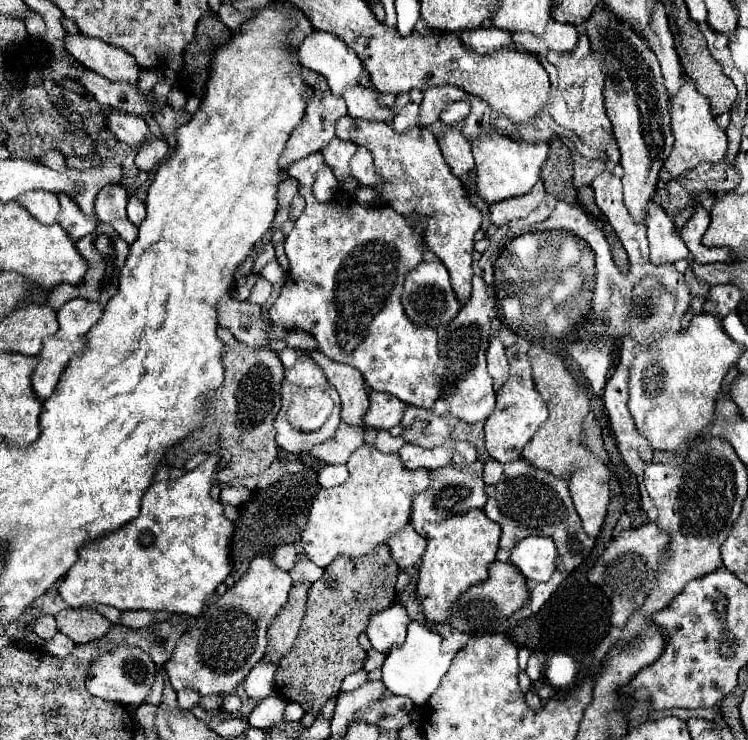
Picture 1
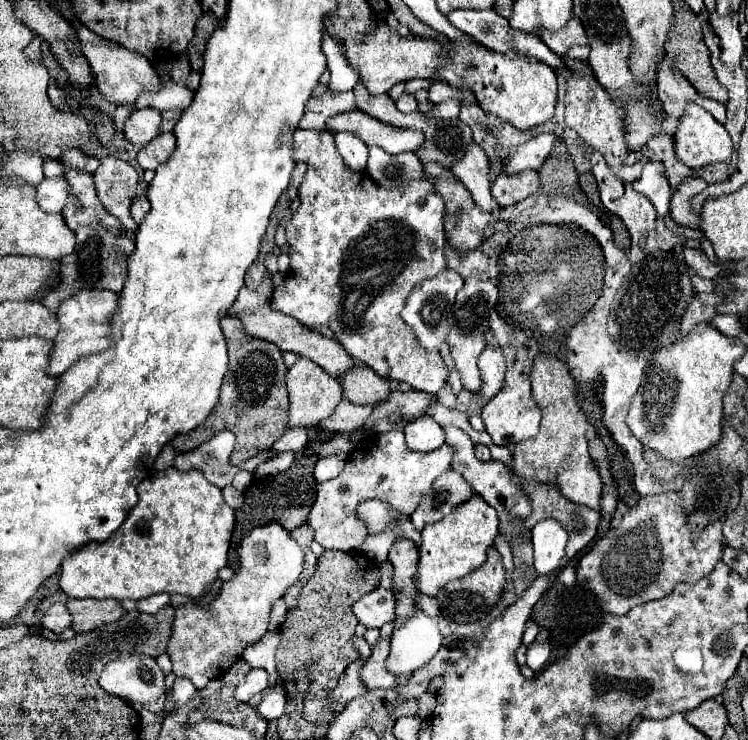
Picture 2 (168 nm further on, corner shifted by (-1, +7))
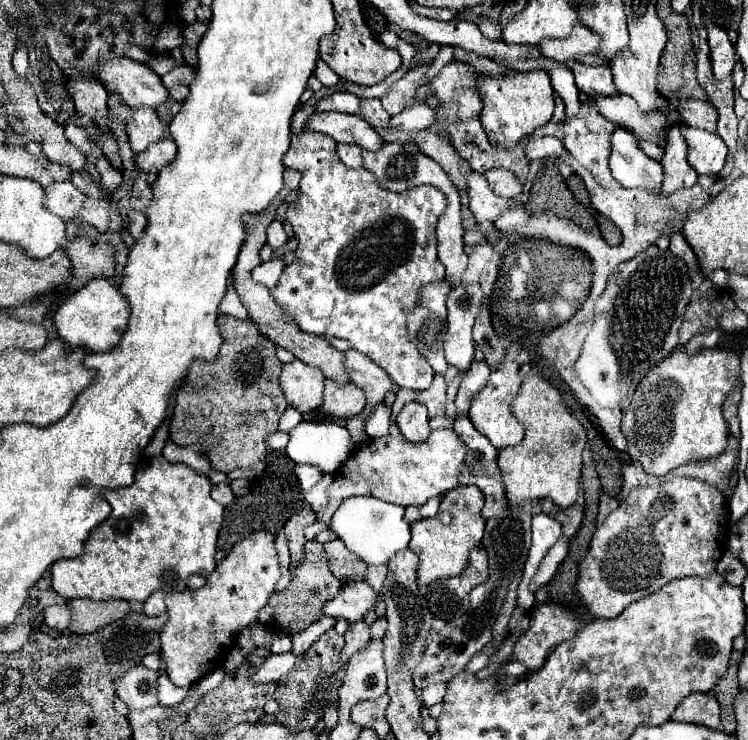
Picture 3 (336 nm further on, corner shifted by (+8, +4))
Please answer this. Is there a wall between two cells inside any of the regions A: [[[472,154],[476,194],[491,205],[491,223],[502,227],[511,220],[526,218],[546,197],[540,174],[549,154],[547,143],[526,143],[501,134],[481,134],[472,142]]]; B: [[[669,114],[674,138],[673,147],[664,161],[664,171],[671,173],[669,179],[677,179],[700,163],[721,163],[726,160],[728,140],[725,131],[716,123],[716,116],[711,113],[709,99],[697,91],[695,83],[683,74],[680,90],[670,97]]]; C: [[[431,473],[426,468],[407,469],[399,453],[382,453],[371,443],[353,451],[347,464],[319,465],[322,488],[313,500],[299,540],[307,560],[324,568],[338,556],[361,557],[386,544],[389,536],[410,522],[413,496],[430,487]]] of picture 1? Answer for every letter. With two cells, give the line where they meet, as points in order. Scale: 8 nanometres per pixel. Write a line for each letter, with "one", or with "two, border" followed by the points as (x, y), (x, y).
A: two, border (539, 180), (527, 193), (519, 194), (516, 197), (503, 198), (491, 205)
B: one
C: two, border (346, 464), (347, 478), (336, 486), (322, 488)

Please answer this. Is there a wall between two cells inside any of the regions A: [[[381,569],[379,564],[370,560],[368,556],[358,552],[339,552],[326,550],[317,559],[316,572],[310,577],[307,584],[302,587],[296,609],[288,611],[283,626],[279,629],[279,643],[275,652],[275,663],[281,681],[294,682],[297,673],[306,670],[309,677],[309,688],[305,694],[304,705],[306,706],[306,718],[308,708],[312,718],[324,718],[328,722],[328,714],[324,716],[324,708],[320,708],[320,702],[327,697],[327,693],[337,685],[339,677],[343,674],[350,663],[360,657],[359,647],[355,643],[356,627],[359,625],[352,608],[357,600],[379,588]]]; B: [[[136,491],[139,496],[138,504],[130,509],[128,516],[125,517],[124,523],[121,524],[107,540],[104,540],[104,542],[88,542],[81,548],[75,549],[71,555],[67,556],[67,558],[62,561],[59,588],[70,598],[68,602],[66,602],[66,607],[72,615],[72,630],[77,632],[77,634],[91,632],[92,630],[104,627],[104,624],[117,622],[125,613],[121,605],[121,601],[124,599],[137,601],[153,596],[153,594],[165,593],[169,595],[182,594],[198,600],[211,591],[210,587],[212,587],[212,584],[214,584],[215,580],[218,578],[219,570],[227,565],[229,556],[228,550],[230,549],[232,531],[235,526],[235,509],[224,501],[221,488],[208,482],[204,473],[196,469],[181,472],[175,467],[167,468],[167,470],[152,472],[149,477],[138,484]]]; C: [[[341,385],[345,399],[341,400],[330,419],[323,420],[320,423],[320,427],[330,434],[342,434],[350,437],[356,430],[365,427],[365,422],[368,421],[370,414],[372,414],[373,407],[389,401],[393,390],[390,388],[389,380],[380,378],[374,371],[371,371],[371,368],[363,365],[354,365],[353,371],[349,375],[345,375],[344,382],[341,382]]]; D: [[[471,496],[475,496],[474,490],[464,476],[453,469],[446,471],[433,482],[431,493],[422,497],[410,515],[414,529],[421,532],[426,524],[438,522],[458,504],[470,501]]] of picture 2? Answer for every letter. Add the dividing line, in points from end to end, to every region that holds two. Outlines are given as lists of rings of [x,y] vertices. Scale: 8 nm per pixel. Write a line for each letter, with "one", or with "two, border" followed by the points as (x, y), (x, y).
A: one
B: two, border (70, 599), (72, 597), (97, 599), (111, 597), (120, 601)
C: two, border (345, 399), (347, 398), (359, 405), (366, 404), (372, 407)
D: one

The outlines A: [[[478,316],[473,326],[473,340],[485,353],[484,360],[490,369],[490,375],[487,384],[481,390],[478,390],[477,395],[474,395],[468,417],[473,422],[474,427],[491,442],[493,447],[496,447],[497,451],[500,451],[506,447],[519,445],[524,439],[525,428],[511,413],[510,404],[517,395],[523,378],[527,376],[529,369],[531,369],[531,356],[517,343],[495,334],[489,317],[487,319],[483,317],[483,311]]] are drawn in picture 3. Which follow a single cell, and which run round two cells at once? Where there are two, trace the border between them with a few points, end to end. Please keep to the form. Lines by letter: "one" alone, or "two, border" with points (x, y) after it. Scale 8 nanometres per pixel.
A: one

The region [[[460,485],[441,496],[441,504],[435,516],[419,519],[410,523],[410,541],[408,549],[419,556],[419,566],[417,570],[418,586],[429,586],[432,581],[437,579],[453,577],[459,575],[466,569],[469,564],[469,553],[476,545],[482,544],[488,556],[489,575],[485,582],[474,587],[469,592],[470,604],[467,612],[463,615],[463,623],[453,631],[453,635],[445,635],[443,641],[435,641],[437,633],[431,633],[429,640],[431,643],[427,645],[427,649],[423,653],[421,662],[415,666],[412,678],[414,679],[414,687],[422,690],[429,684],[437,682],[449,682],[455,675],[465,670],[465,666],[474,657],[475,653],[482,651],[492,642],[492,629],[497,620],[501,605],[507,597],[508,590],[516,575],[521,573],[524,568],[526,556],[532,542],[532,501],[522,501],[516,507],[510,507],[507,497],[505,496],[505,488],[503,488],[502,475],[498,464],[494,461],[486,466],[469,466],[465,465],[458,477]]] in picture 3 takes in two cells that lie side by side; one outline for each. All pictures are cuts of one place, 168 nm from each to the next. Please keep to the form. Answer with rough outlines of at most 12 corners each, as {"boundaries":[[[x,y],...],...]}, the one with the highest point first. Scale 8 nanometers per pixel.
{"boundaries":[[[494,461],[465,465],[484,495],[489,575],[463,623],[431,633],[414,687],[449,682],[492,642],[532,542],[532,501],[510,507]],[[459,485],[410,523],[418,586],[459,575],[482,542],[484,495]]]}

